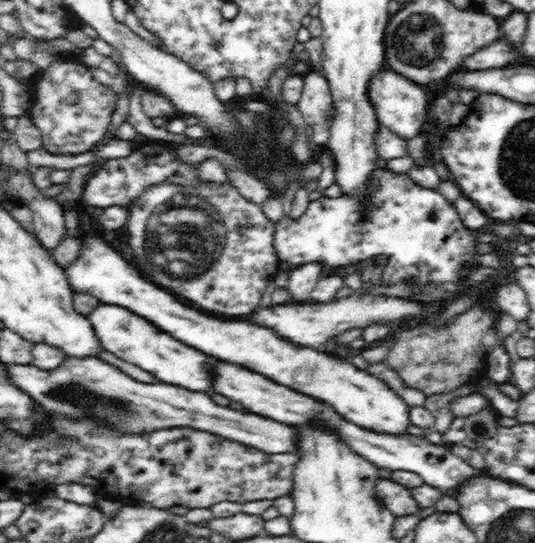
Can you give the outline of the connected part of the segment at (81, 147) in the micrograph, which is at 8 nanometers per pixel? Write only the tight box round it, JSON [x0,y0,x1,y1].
[28,58,119,155]

